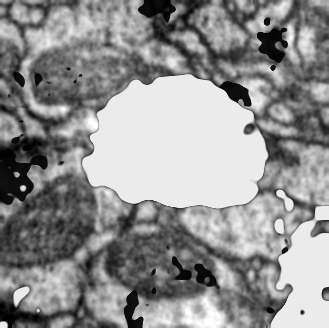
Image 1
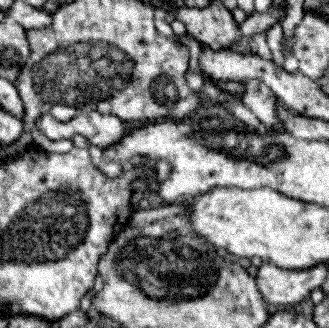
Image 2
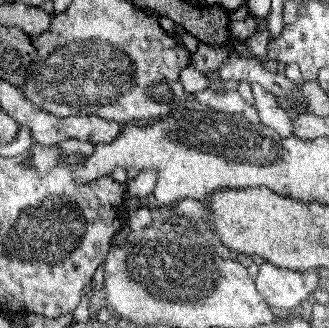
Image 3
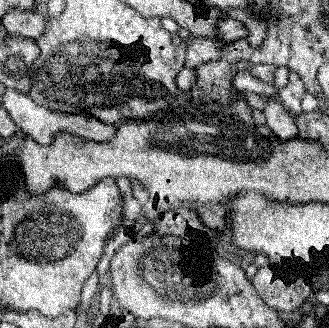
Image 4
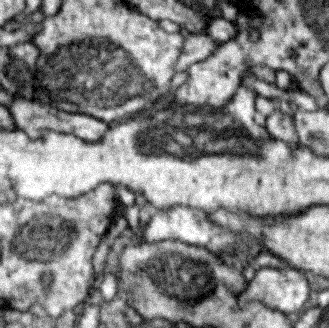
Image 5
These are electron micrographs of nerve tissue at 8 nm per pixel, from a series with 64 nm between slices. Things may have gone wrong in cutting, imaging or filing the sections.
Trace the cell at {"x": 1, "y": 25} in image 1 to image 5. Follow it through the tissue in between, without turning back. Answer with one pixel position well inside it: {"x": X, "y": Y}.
{"x": 15, "y": 68}

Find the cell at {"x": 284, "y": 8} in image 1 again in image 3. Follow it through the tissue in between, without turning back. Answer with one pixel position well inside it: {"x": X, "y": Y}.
{"x": 239, "y": 30}

